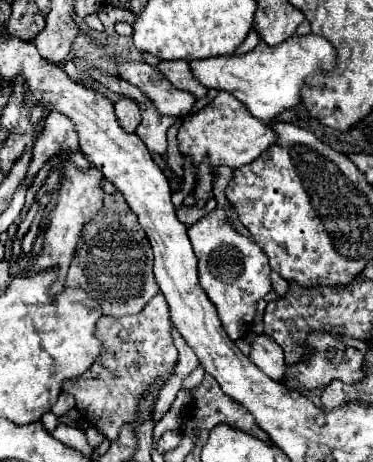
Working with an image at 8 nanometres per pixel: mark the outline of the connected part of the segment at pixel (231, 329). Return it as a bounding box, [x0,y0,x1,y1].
[188,206,272,340]

